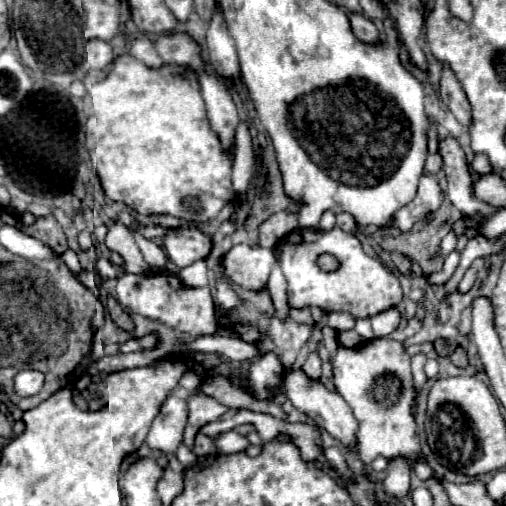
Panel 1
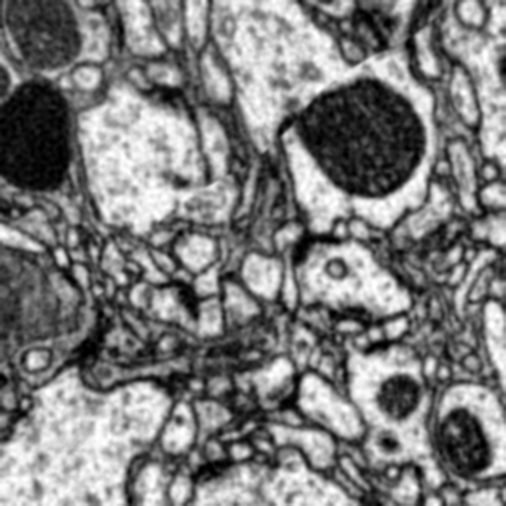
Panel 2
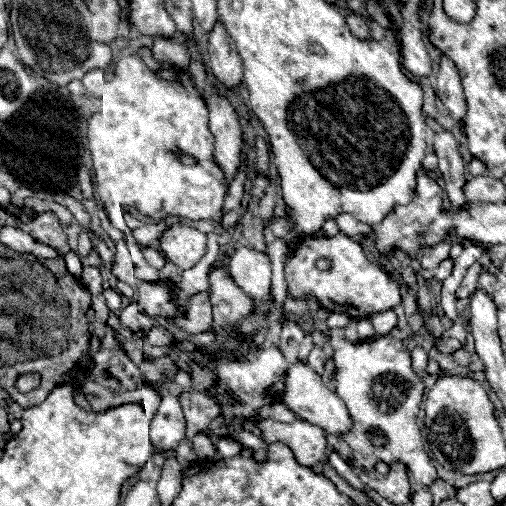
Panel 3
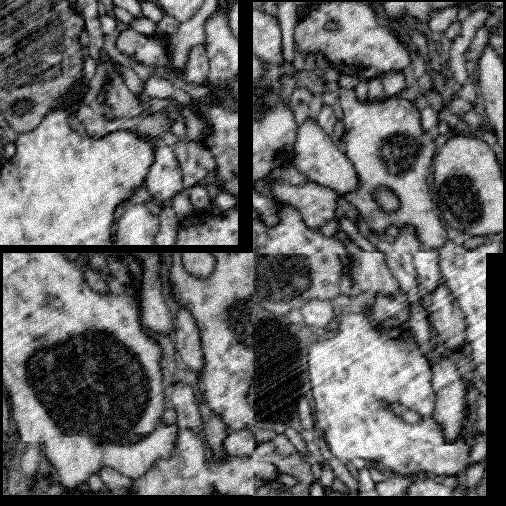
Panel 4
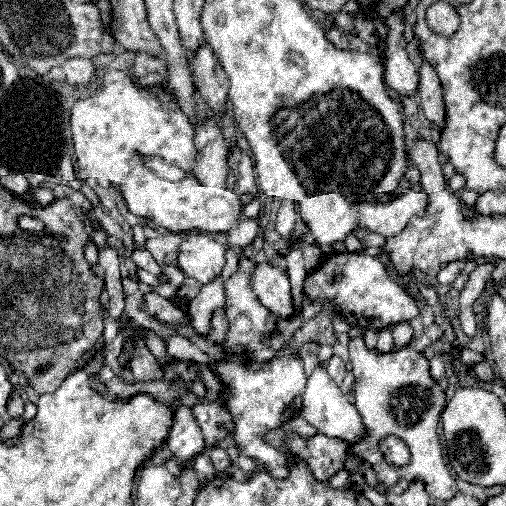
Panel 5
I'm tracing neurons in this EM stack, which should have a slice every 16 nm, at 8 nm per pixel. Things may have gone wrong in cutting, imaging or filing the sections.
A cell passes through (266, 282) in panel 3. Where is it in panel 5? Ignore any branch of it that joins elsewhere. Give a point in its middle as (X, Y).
(271, 286)

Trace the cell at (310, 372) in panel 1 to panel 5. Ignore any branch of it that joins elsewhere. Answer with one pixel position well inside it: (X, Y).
(336, 370)

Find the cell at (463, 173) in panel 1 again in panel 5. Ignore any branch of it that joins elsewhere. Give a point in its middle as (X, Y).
(425, 154)

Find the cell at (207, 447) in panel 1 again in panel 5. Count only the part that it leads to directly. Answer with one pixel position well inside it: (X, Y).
(220, 459)

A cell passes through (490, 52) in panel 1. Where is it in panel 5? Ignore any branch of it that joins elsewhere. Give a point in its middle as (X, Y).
(505, 64)

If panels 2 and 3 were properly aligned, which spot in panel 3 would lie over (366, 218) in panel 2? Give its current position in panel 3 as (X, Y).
(355, 214)

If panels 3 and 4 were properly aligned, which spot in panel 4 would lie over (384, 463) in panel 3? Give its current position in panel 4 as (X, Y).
(393, 224)

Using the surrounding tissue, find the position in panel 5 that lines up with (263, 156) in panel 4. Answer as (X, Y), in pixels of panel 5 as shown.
(272, 408)

